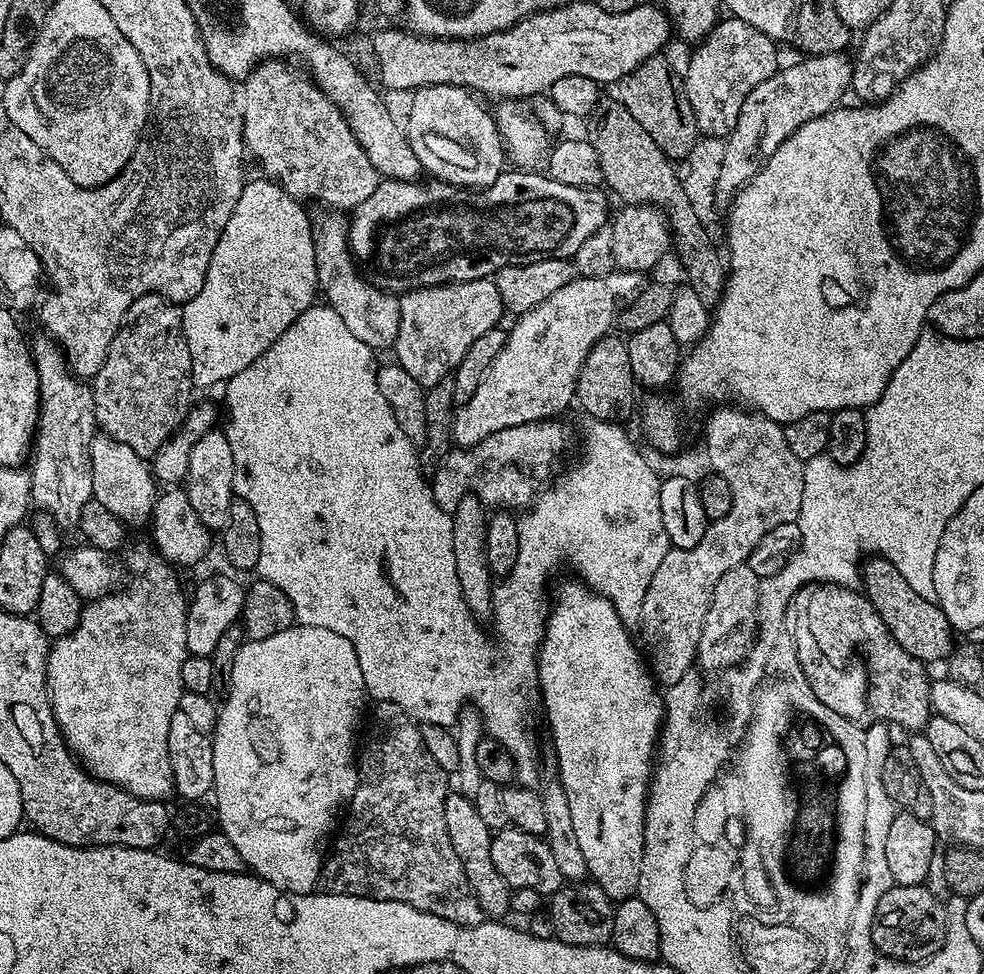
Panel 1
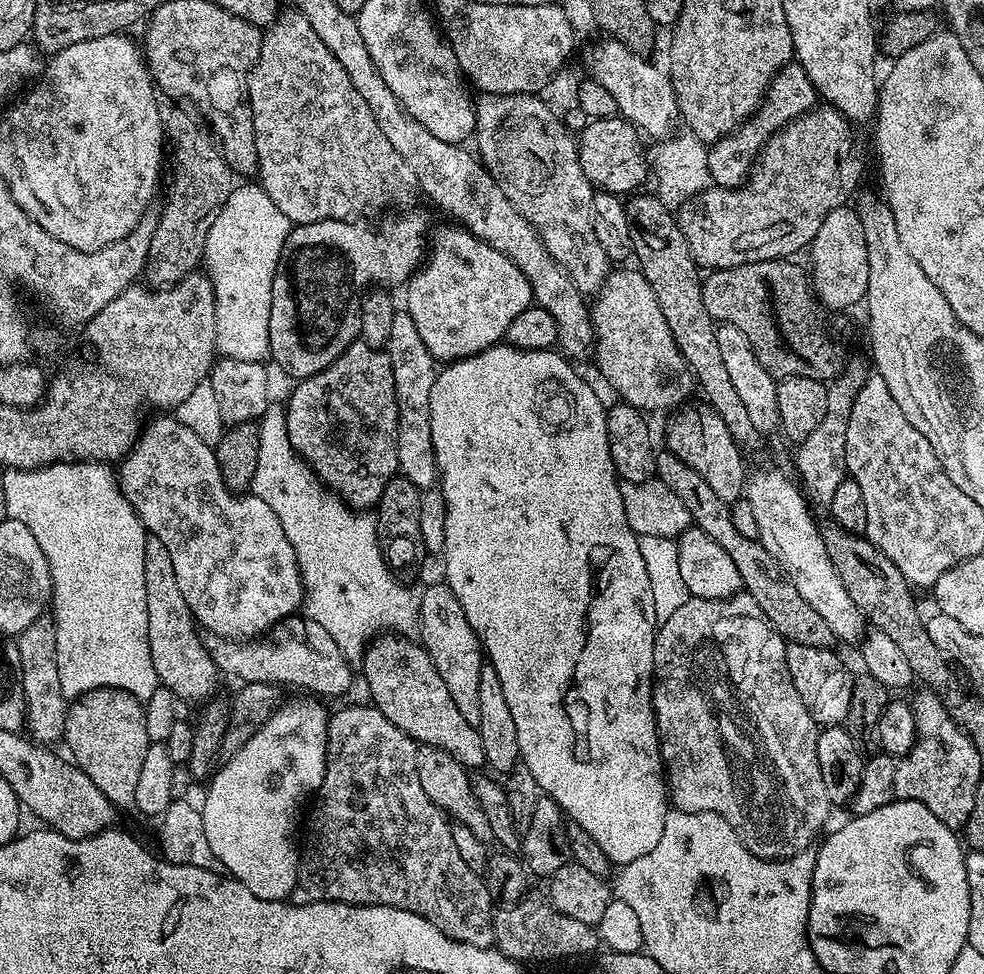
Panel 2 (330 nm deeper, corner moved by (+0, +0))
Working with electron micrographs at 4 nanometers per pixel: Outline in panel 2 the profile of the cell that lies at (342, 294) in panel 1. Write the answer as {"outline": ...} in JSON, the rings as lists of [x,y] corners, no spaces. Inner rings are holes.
{"outline":[[[396,310],[391,323],[390,336],[386,345],[390,366],[394,370],[394,394],[398,402],[398,472],[414,486],[428,490],[437,483],[436,451],[430,438],[430,390],[438,371],[437,361],[432,359],[426,342],[418,335],[418,326],[407,310]]]}

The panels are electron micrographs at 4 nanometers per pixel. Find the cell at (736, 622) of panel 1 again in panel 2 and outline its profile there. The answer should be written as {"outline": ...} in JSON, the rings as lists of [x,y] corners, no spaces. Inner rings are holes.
{"outline":[[[741,590],[734,596],[725,596],[722,600],[707,600],[706,598],[698,598],[693,596],[681,606],[679,610],[674,610],[674,614],[670,614],[670,618],[666,618],[656,629],[656,641],[654,642],[654,666],[652,667],[652,709],[656,715],[656,731],[660,733],[660,759],[664,762],[664,775],[666,777],[666,787],[670,793],[670,804],[677,812],[713,812],[718,814],[726,822],[730,822],[730,826],[738,834],[738,838],[745,843],[746,850],[750,850],[750,854],[754,854],[759,860],[769,862],[781,862],[789,856],[796,856],[799,852],[805,851],[809,847],[808,844],[812,839],[817,839],[816,834],[820,827],[828,820],[828,808],[830,809],[830,801],[826,794],[826,785],[822,782],[822,770],[818,770],[818,725],[813,716],[809,720],[792,720],[792,716],[796,716],[797,706],[792,708],[793,704],[800,703],[800,695],[798,690],[794,690],[794,682],[790,678],[790,670],[786,666],[786,643],[780,631],[770,623],[766,618],[766,614],[762,614],[762,610],[758,606],[758,602],[754,602],[754,598],[749,596],[747,591]]]}

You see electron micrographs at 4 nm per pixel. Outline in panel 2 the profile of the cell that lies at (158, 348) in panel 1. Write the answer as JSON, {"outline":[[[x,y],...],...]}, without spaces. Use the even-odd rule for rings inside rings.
{"outline":[[[184,106],[173,108],[176,109],[169,116],[167,113],[166,116],[166,140],[170,145],[170,159],[166,164],[168,193],[164,196],[164,209],[159,209],[156,218],[154,238],[150,238],[150,250],[142,273],[143,279],[153,289],[173,288],[175,284],[180,283],[182,278],[186,278],[192,272],[197,271],[204,255],[206,234],[210,234],[210,226],[214,222],[217,212],[222,210],[226,198],[231,194],[234,187],[233,173],[224,160],[223,154],[220,153],[216,138],[202,123],[199,115]]]}

